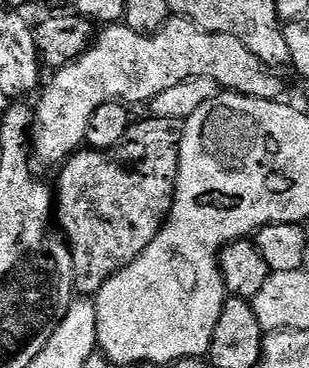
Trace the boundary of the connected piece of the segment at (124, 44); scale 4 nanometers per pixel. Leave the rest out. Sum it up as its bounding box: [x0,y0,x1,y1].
[32,17,283,167]

